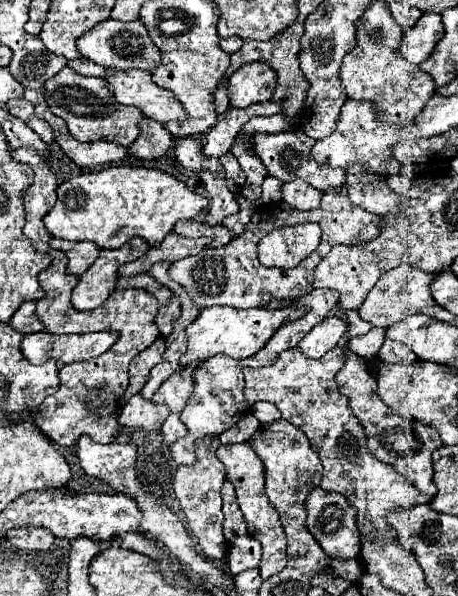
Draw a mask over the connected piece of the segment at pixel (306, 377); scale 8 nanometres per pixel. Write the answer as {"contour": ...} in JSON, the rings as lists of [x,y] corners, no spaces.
{"contour":[[[335,346],[323,358],[317,358],[317,360],[307,358],[299,348],[291,348],[291,350],[283,352],[277,358],[277,362],[271,364],[271,366],[265,366],[265,368],[243,368],[243,374],[245,374],[245,388],[243,388],[243,392],[245,392],[245,398],[247,398],[249,406],[253,406],[259,400],[275,404],[279,408],[279,412],[283,414],[283,420],[287,420],[293,426],[297,426],[309,438],[311,448],[319,454],[319,458],[323,462],[321,488],[325,488],[329,492],[339,492],[349,502],[353,502],[353,508],[357,510],[359,534],[361,536],[371,536],[373,540],[379,540],[387,532],[391,532],[391,526],[387,522],[387,514],[391,510],[411,508],[411,506],[419,506],[419,504],[431,504],[435,496],[419,492],[413,484],[409,484],[407,478],[401,478],[401,474],[391,470],[389,464],[377,460],[367,450],[365,430],[359,424],[359,420],[355,418],[355,414],[349,410],[347,398],[343,394],[339,394],[337,384],[335,384],[335,374],[341,370],[343,364],[345,364],[345,354],[343,354],[343,350],[339,346]]]}

